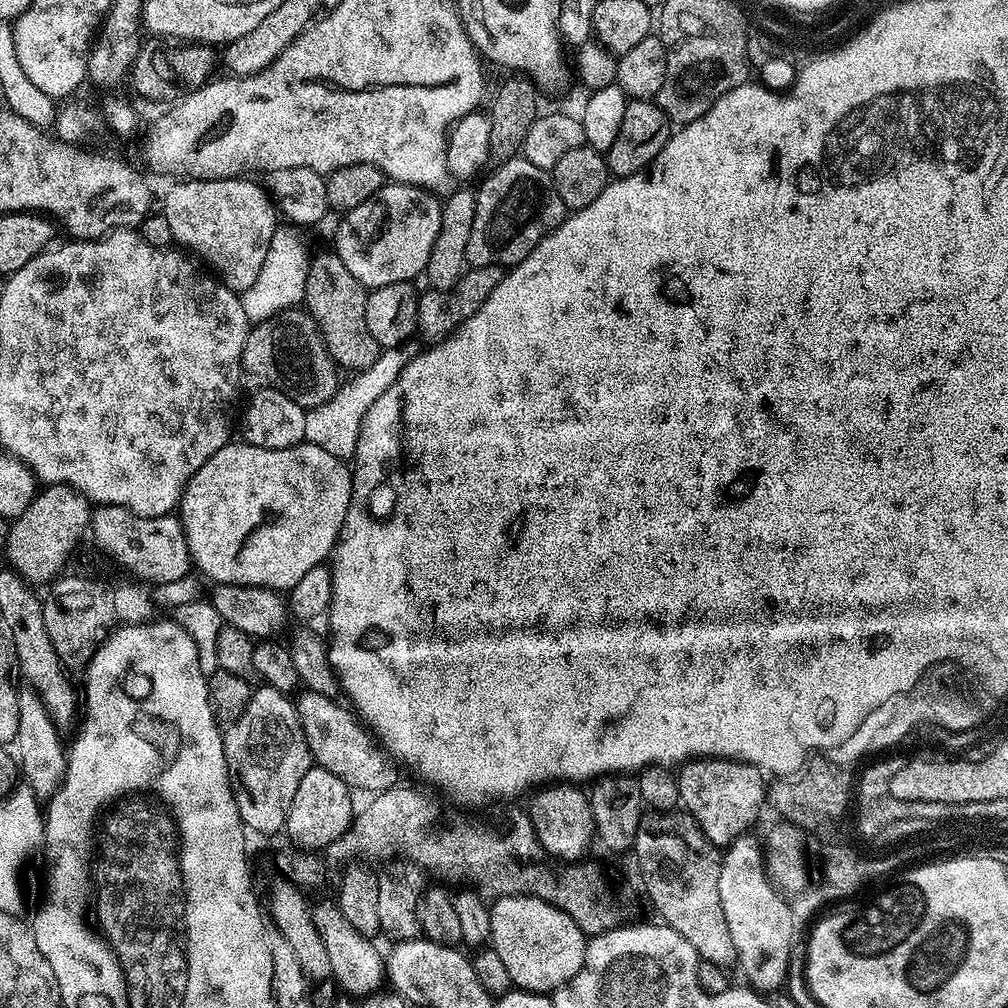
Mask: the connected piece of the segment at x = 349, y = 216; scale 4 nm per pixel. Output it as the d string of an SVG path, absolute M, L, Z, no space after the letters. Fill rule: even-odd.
M386 182L380 187L378 194L374 194L374 198L362 202L362 206L354 206L354 210L339 217L334 255L342 258L346 270L350 270L350 274L354 274L354 278L358 278L365 289L390 286L403 280L412 282L417 279L415 276L425 275L430 250L434 248L434 238L438 236L438 226L442 222L441 201L436 201L432 196L435 195L429 189L419 188L416 184Z

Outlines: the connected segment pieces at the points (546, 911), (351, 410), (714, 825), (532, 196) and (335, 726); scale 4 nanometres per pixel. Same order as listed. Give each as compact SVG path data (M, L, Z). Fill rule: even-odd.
M507 896L490 908L490 947L502 958L513 985L525 992L552 994L582 970L588 940L562 910L533 896Z
M381 351L374 364L363 371L353 373L348 380L337 387L336 392L320 406L309 408L305 411L304 440L312 445L329 451L339 460L351 459L356 453L357 436L360 433L361 422L364 420L366 410L378 400L380 385L378 385L378 373L382 370L383 364L391 356L389 351Z
M693 758L679 769L676 776L680 803L683 811L698 822L702 834L706 834L708 841L718 849L725 849L733 844L739 836L751 833L752 823L760 816L760 807L766 804L766 776L753 764L741 760L718 760L715 758Z
M518 154L513 160L493 167L493 172L475 189L476 209L474 230L466 246L468 264L482 266L511 266L522 262L544 236L549 236L563 222L566 209L555 182L545 169L534 166Z
M305 689L296 698L296 713L303 728L307 748L313 763L332 774L338 774L349 789L367 794L382 792L397 785L397 769L389 759L374 745L368 730L361 724L349 707L336 703L333 697ZM299 697L299 698L298 698ZM373 744L373 746L372 746Z

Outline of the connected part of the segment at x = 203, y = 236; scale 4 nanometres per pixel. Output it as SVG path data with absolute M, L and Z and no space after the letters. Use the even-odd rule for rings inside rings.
M232 177L222 180L181 180L167 192L164 206L160 208L173 234L173 241L177 245L182 244L181 247L188 246L194 250L199 259L204 258L214 268L212 270L220 282L237 294L243 294L258 278L270 240L278 227L278 208L271 195L257 181L254 183L248 180L251 179Z

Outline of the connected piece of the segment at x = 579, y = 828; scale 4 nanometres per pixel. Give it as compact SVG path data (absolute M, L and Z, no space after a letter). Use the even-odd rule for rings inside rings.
M557 782L544 786L531 797L526 814L532 819L534 834L538 834L538 842L547 850L549 857L560 862L580 862L585 859L588 847L594 844L596 827L592 802L587 791L572 782Z

